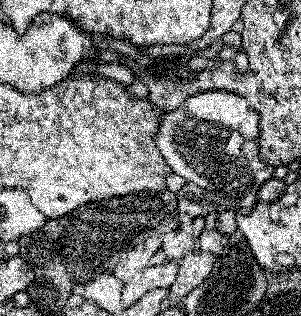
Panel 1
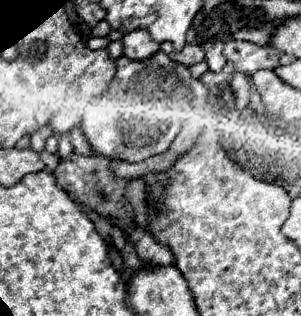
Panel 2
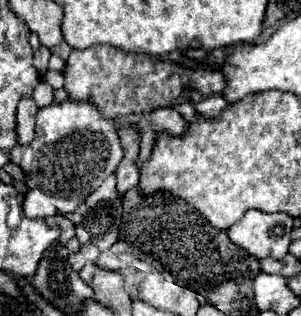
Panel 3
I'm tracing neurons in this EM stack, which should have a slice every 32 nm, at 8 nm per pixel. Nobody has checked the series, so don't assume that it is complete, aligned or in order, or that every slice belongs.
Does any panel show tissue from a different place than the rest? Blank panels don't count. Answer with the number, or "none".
none

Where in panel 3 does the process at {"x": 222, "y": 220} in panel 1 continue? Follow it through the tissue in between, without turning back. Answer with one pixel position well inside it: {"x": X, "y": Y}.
{"x": 68, "y": 239}

